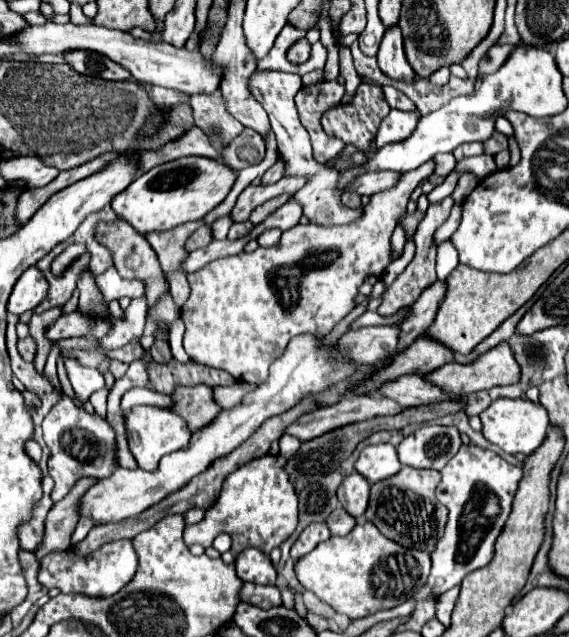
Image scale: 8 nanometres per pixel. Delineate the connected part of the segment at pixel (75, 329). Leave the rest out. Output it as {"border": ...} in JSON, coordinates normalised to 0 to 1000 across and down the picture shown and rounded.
{"border":[[[130,488],[130,491],[109,495],[98,507],[91,507],[91,513],[84,513],[84,520],[77,520],[77,526],[84,526],[88,535],[102,535],[112,529],[151,529],[151,526],[176,532],[193,516],[197,516],[197,504],[155,501],[144,491]]]}

